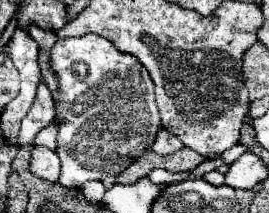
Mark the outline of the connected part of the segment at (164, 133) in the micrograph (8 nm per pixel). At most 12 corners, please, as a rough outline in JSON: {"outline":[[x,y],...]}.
{"outline":[[164,128],[158,132],[152,150],[170,156],[182,148],[180,138]]}

